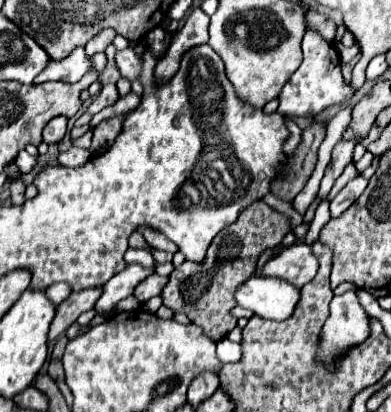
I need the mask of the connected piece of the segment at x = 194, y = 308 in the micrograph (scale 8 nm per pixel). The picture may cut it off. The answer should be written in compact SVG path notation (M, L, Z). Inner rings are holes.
M264 201L252 203L244 213L238 217L236 223L222 229L218 237L208 247L204 261L184 261L178 269L172 271L168 285L162 291L162 303L170 307L174 313L186 313L188 319L204 329L204 335L212 341L224 339L234 327L236 317L228 311L236 305L234 289L236 285L244 283L246 277L254 273L256 259L266 247L280 245L284 235L290 231L290 221L286 215L278 213Z

